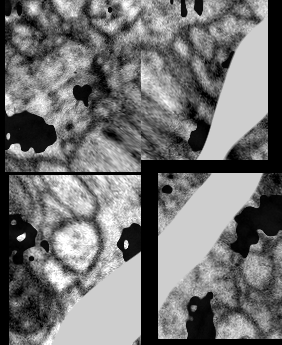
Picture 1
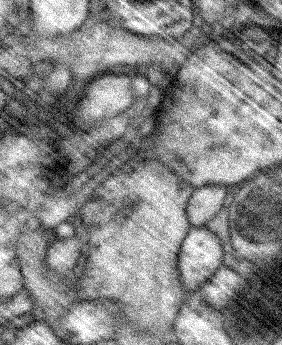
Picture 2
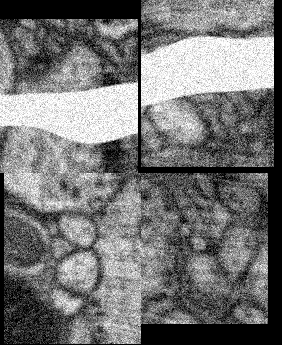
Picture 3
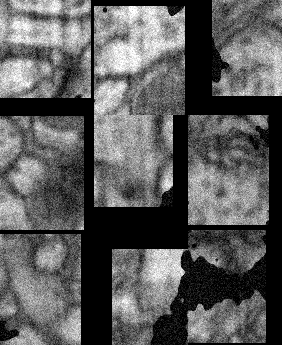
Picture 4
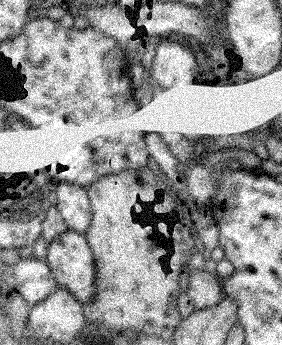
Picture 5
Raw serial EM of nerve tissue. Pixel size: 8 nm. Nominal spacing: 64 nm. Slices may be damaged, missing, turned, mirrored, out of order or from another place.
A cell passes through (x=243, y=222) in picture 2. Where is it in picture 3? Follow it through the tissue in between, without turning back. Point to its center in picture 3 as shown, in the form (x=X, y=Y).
(x=17, y=246)

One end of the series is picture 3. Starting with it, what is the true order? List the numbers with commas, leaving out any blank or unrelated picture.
3, 1, 2, 4, 5

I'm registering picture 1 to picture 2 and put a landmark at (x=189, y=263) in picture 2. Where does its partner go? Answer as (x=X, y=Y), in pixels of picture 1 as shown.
(x=88, y=255)

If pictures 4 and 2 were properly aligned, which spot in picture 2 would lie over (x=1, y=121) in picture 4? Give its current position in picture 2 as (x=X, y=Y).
(x=199, y=235)

